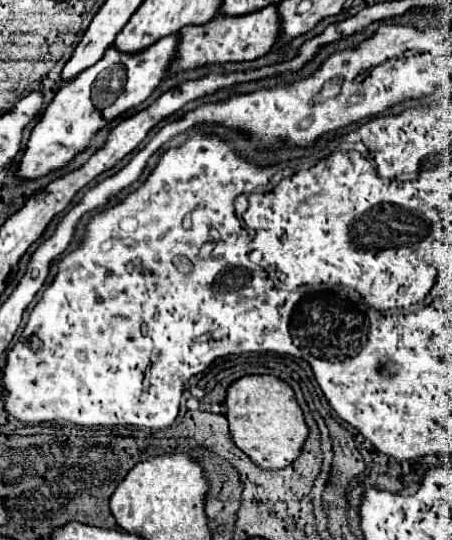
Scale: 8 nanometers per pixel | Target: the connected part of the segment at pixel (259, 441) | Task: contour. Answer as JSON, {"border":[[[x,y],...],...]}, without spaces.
{"border":[[[244,376],[228,388],[226,418],[234,444],[242,448],[258,466],[266,470],[278,470],[290,466],[302,452],[310,434],[302,408],[296,402],[294,390],[278,376]]]}

